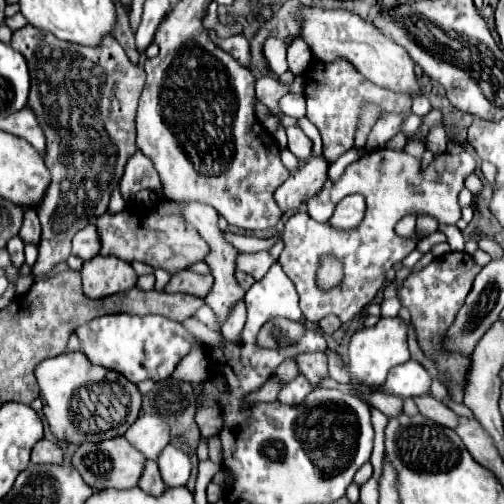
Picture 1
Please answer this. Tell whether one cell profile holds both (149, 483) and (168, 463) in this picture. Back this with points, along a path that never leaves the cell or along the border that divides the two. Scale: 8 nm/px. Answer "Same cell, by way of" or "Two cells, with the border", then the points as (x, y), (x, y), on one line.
Two cells, with the border (156, 460), (159, 467), (159, 472), (161, 473), (161, 478), (163, 479), (163, 482), (165, 483), (166, 487)

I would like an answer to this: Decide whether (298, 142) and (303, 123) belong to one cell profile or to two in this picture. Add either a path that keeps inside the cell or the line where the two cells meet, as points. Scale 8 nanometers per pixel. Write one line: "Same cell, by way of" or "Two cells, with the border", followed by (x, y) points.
Two cells, with the border (297, 125), (305, 133), (305, 136), (308, 136), (311, 139), (312, 156)

